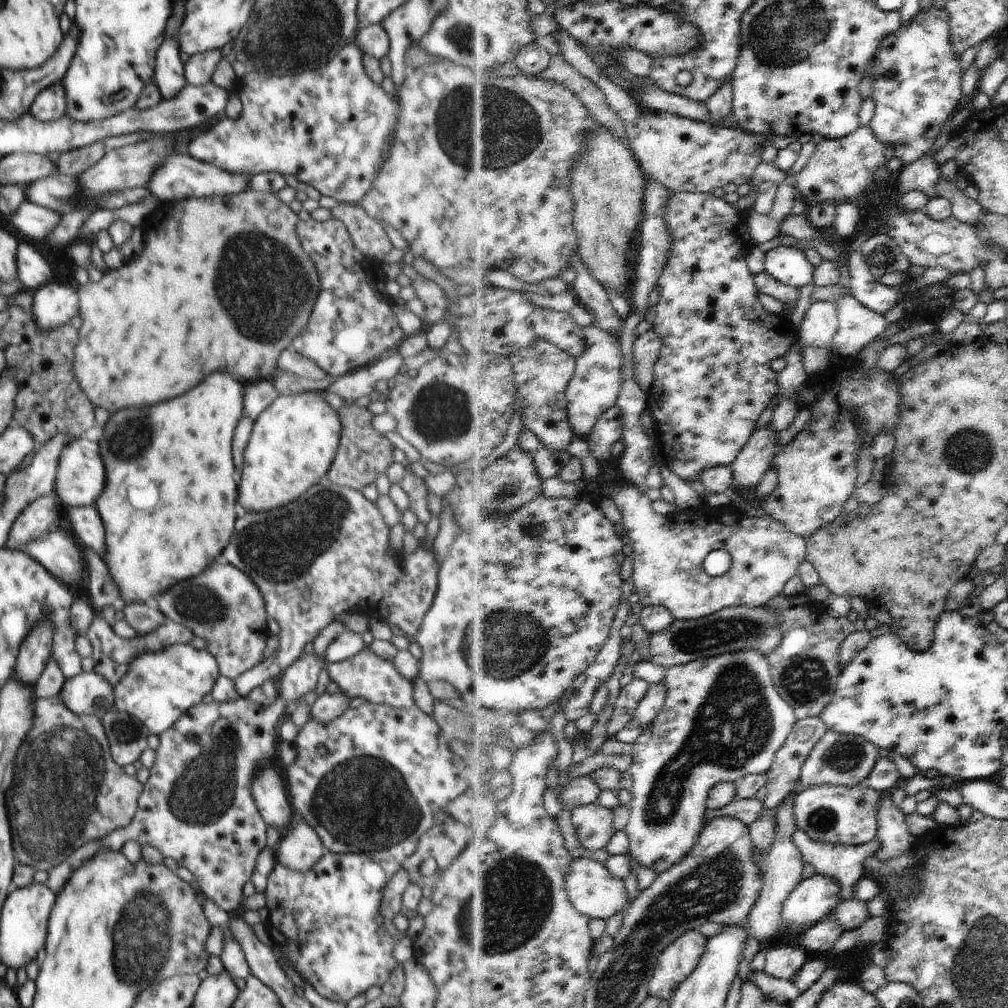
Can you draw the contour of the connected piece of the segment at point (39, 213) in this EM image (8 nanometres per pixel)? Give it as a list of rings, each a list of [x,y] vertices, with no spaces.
[[[23,201],[12,215],[2,217],[1,220],[8,228],[36,241],[43,241],[43,238],[58,225],[61,214]]]

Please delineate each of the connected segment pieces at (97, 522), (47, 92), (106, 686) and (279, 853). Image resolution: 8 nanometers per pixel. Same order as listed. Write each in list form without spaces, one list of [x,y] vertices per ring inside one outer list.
[[[92,505],[70,506],[65,510],[68,511],[69,524],[72,524],[75,534],[83,542],[83,547],[96,550],[104,561],[104,552],[106,552],[105,530],[98,509]]]
[[[62,81],[43,89],[35,98],[30,112],[41,122],[56,121],[67,114],[67,95]]]
[[[83,670],[66,679],[59,695],[74,714],[101,717],[114,709],[114,686],[94,671]]]
[[[297,817],[294,826],[285,830],[275,851],[276,864],[288,866],[288,870],[294,872],[306,872],[322,858],[325,851],[320,836],[306,821]]]

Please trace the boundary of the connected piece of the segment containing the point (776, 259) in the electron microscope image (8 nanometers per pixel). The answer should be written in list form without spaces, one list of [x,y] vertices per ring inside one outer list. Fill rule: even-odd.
[[[782,245],[766,255],[766,271],[783,284],[801,289],[815,283],[817,267],[798,247]]]

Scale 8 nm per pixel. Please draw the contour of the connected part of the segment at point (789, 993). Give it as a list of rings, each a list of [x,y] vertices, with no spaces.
[[[744,959],[742,962],[739,976],[744,978],[744,983],[754,982],[754,984],[758,984],[760,990],[766,996],[770,996],[772,1000],[776,1000],[778,1004],[795,1003],[802,994],[793,980],[777,979],[764,971],[752,971],[748,959]]]

